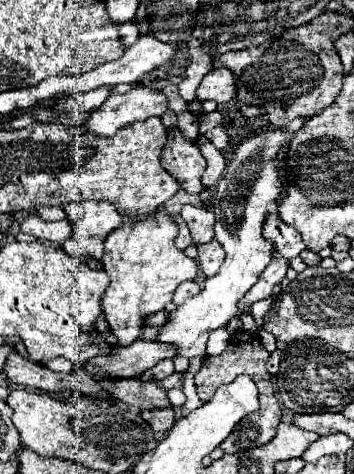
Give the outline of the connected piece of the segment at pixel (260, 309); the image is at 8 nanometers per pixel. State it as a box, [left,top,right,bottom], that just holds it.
[250,301,272,333]

